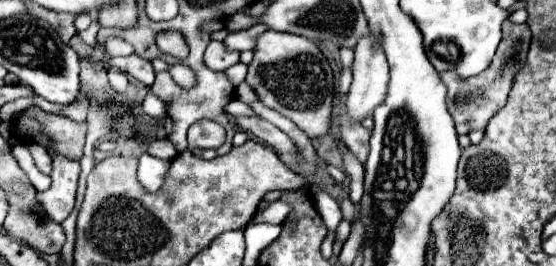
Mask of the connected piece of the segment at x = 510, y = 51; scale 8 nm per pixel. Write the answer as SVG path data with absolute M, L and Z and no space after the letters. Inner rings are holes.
M509 21L503 23L503 39L497 47L497 53L491 61L491 65L469 79L459 77L455 71L445 71L441 73L441 79L445 81L449 93L447 93L447 105L455 121L457 133L469 133L471 129L485 129L487 121L491 119L493 113L497 113L505 103L507 103L507 93L511 89L513 75L523 67L523 61L529 51L529 41L531 41L531 31L527 25L513 25Z

